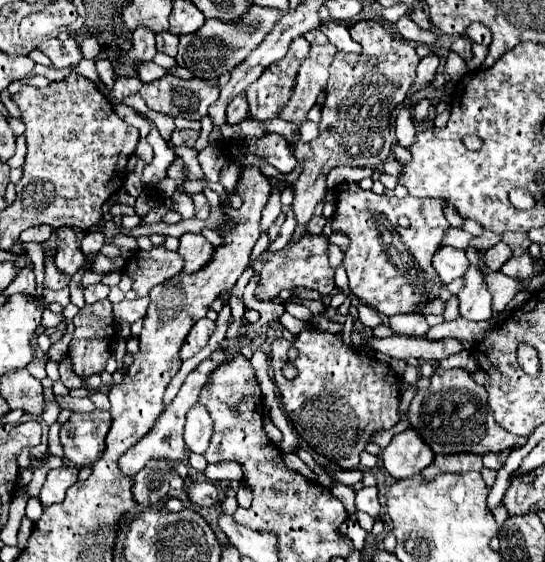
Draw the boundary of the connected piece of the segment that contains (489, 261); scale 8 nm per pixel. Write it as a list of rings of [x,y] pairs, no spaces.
[[[500,241],[500,243],[496,243],[494,247],[490,247],[488,251],[484,251],[482,261],[484,261],[484,265],[486,265],[490,271],[498,271],[498,269],[504,265],[504,261],[508,261],[510,257],[512,257],[510,247]]]

